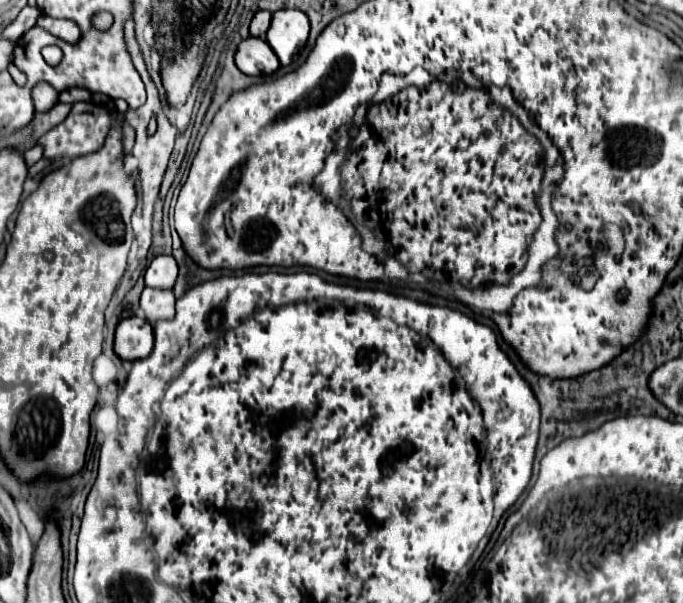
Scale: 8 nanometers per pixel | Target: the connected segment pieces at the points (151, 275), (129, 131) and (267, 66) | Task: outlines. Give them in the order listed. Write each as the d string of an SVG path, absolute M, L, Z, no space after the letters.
M156 256L144 274L146 286L152 288L172 288L176 276L178 276L178 266L174 256Z
M120 113L120 117L122 117L121 122L121 131L123 134L123 152L125 158L132 155L132 150L134 146L134 138L136 138L136 132L134 132L134 128L132 128L127 120L125 119L125 115Z
M250 36L236 50L236 66L248 76L270 76L278 70L280 62L268 42Z

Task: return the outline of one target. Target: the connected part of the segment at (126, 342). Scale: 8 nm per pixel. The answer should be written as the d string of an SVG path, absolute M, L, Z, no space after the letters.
M124 318L116 326L114 350L122 360L138 360L148 356L152 352L152 344L152 326L144 318Z

